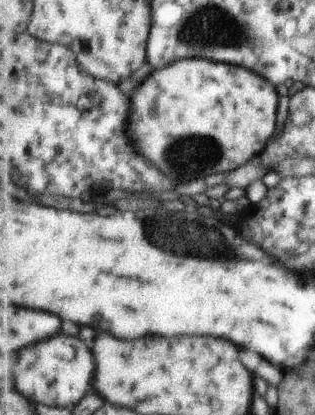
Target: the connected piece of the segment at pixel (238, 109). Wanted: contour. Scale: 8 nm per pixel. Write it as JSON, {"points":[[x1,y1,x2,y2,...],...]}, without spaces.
{"points":[[180,59,178,64,170,64,170,68,162,68,162,70,153,70,154,74,146,77,146,82,142,82,136,92,132,94,132,112,130,112,130,136,134,136,134,144,138,144,136,148,138,153,141,153,143,157,148,157,149,161,155,167,160,169,163,173,166,172,167,176,178,180,178,184,182,183,182,176,184,176,184,182,196,178,198,174,202,178,220,173,229,173,240,167,243,167,246,163,250,163,250,160,260,154,266,146,266,142,272,138,274,130,276,130,276,120,278,120,278,92,276,88,266,82,264,78,256,76,255,72,246,70,246,68,240,68,240,66,230,66,230,64,222,64,222,62,211,61,208,59]]}

